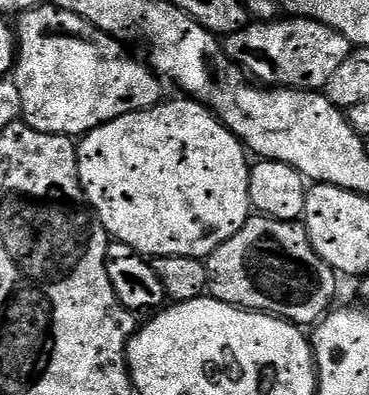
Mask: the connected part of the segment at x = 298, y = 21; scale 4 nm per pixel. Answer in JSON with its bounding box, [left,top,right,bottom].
[226,16,353,91]

